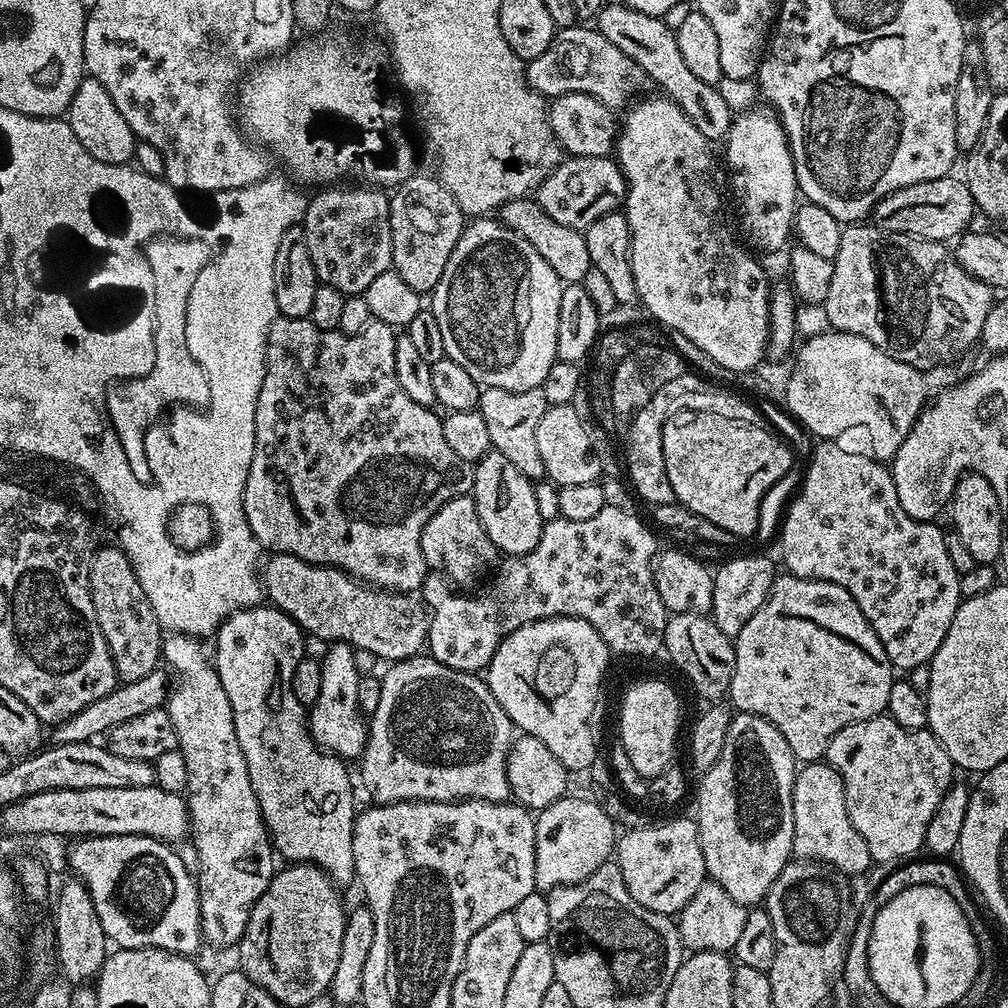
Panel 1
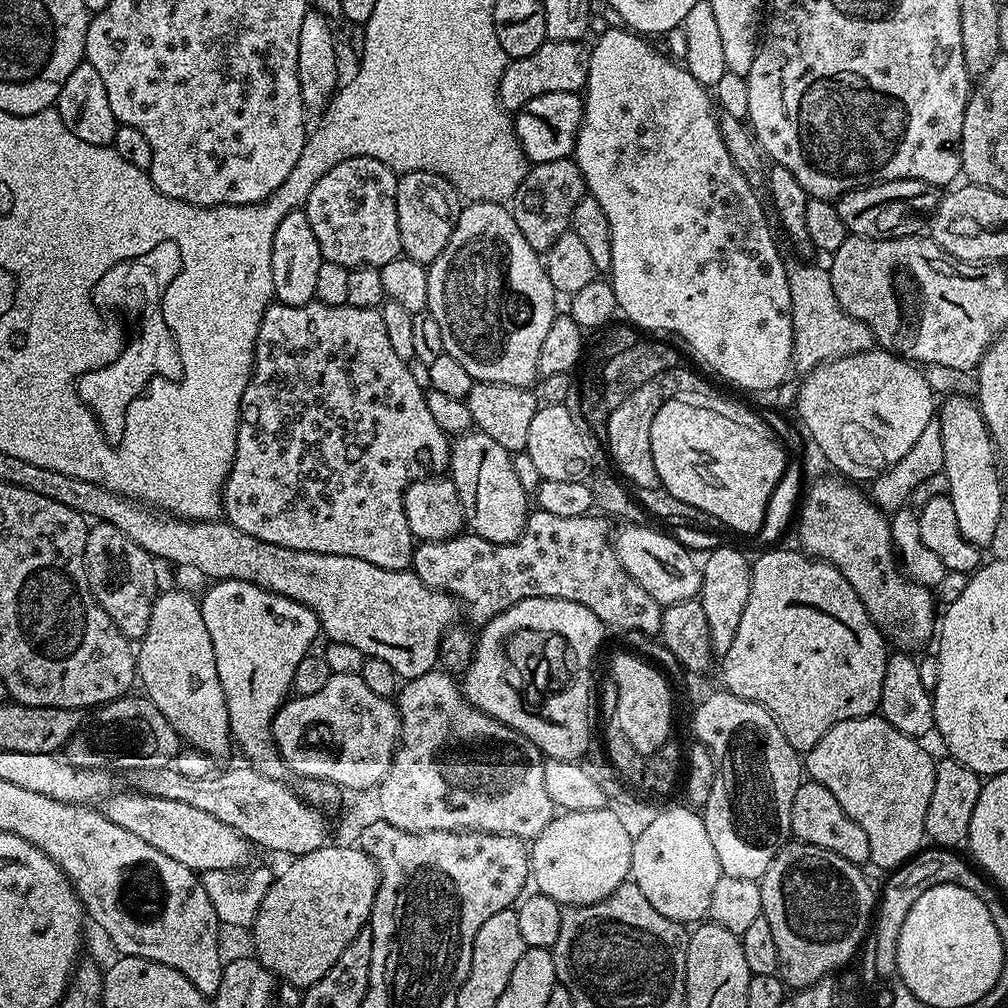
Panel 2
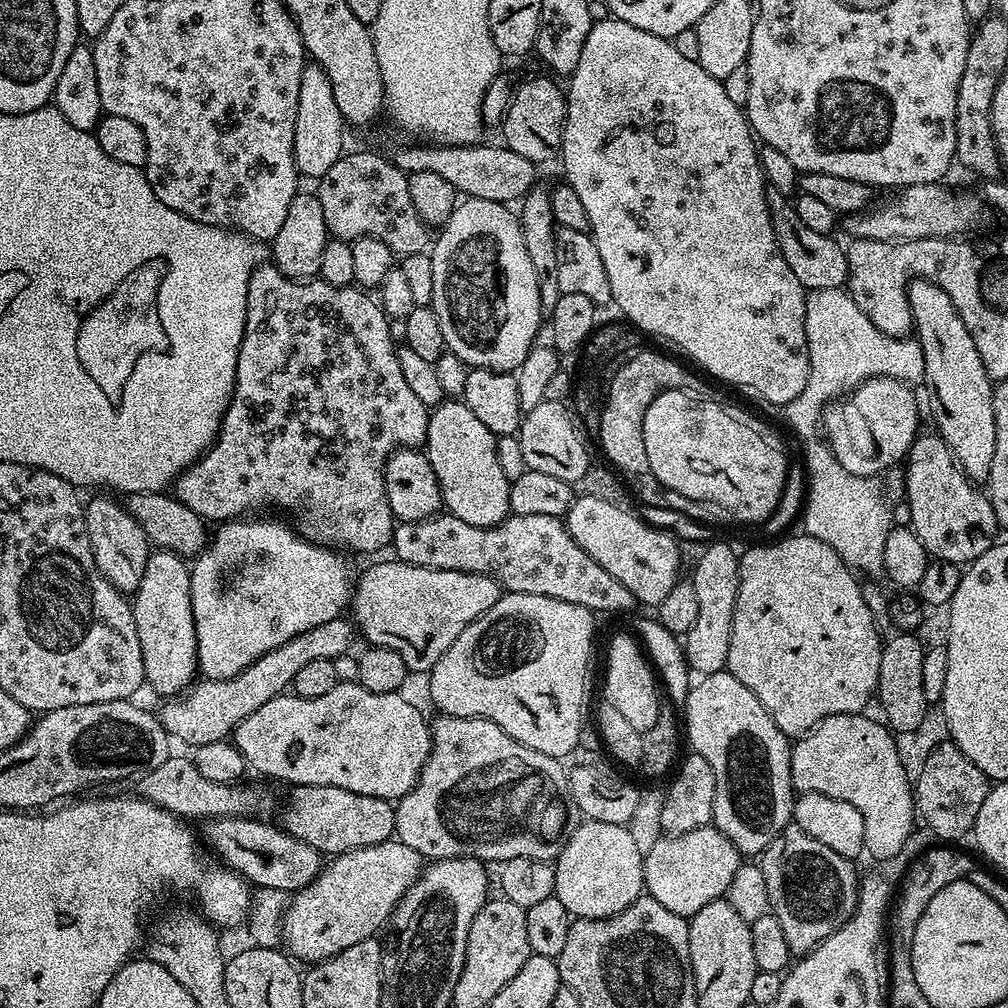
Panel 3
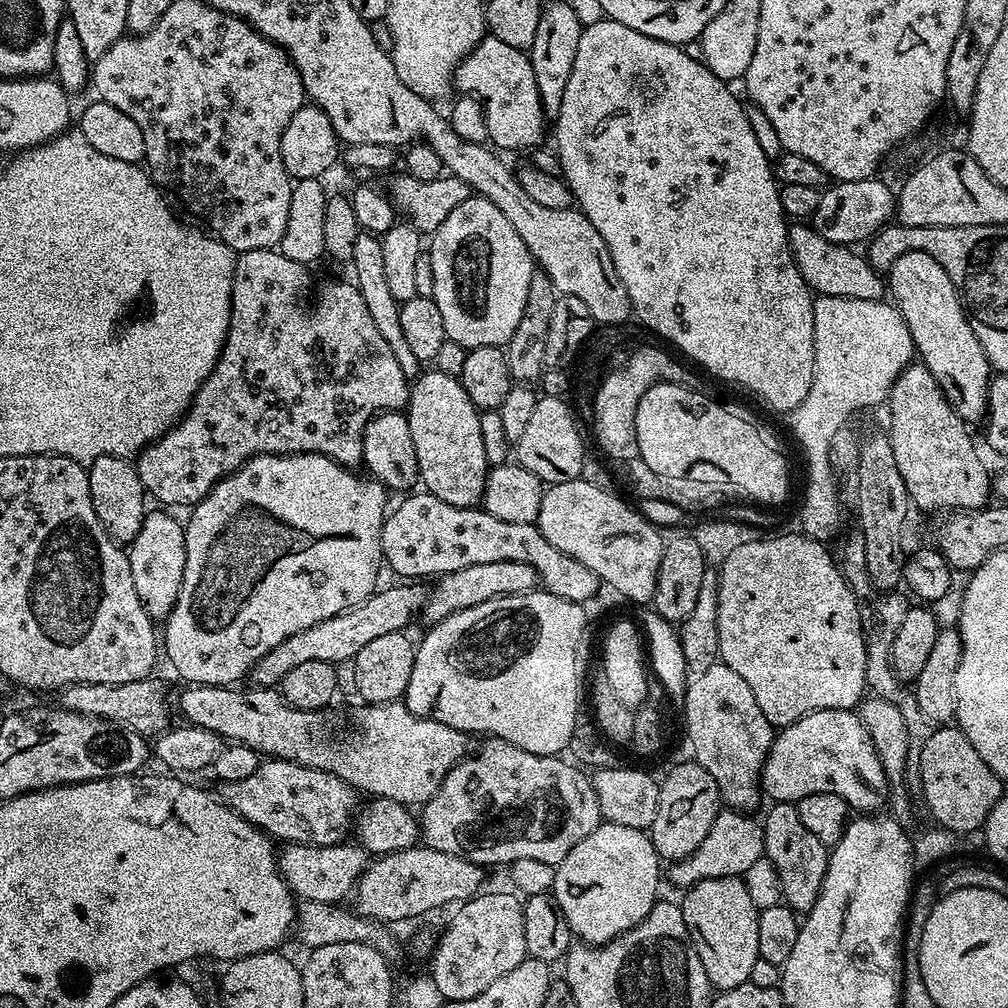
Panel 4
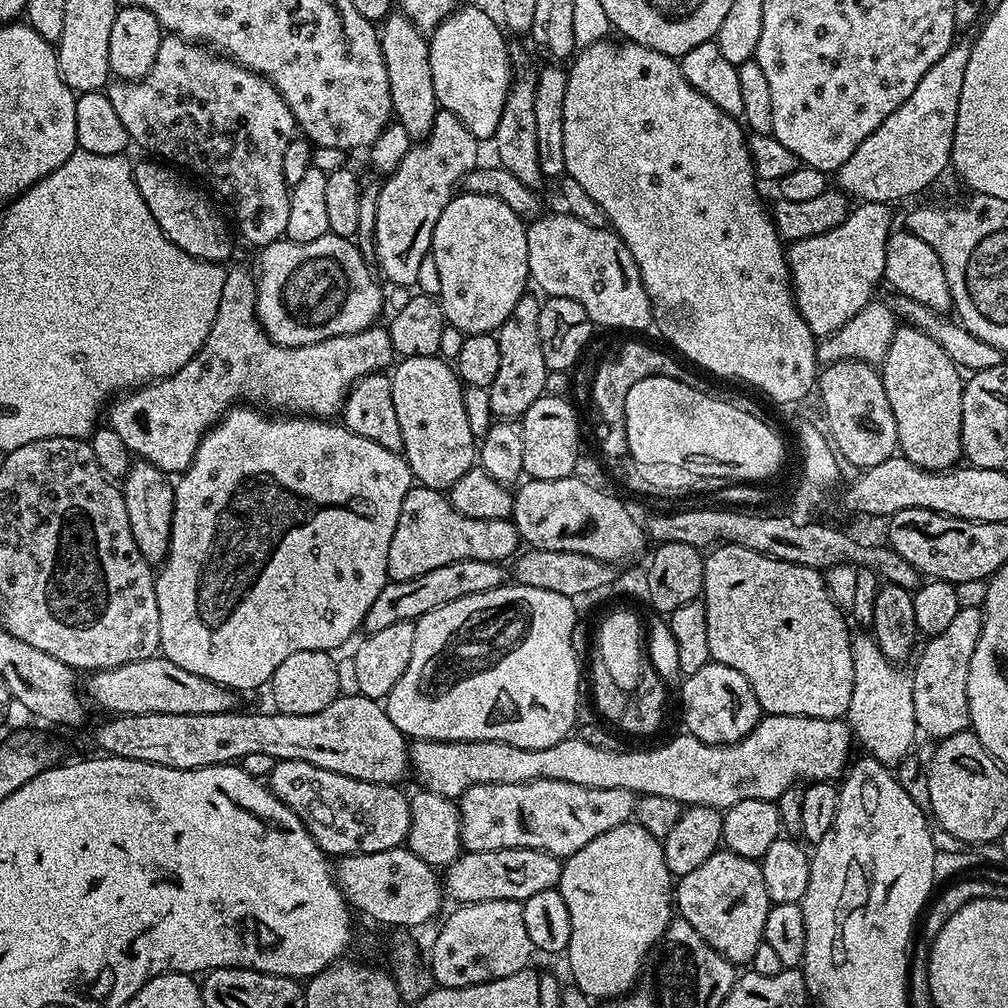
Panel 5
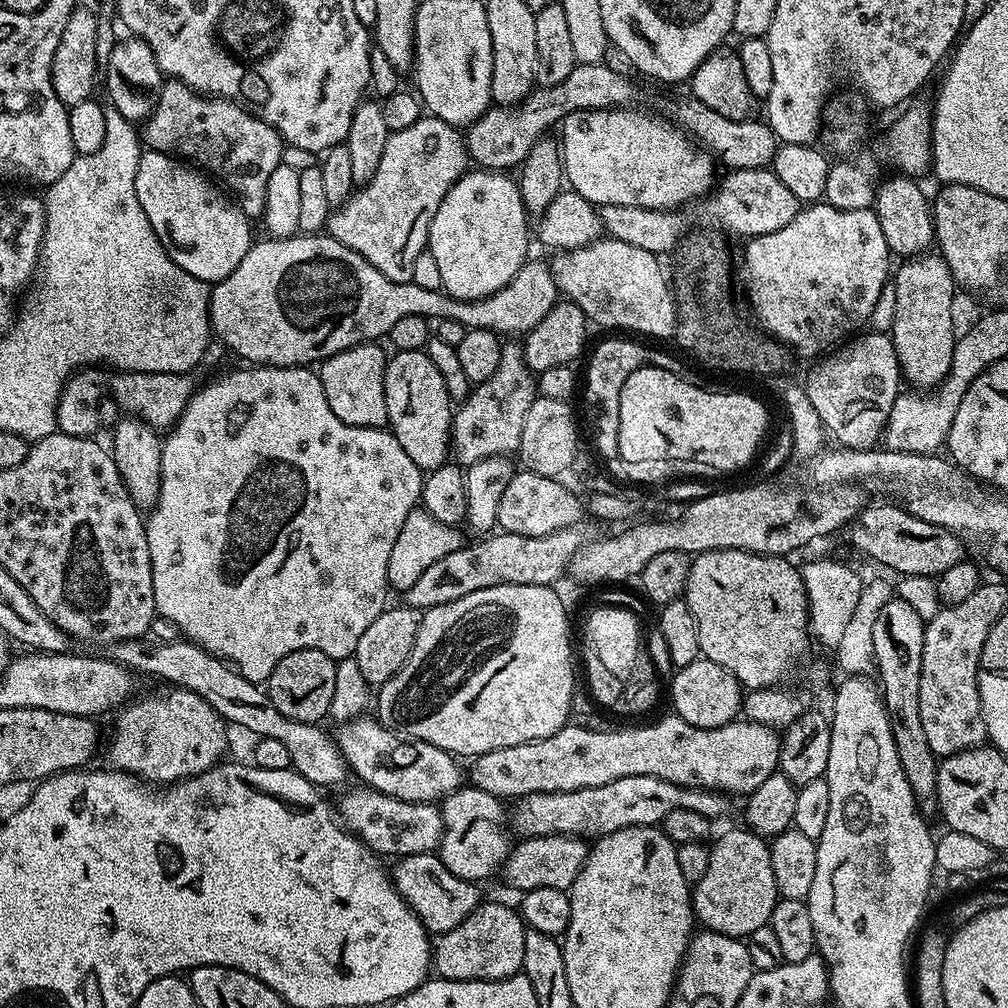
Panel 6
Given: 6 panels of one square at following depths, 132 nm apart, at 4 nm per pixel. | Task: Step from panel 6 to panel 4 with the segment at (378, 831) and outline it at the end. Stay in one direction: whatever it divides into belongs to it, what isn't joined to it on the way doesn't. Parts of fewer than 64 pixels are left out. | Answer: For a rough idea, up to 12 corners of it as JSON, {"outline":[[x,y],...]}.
{"outline":[[261,759],[221,783],[227,808],[280,842],[349,839],[357,789]]}

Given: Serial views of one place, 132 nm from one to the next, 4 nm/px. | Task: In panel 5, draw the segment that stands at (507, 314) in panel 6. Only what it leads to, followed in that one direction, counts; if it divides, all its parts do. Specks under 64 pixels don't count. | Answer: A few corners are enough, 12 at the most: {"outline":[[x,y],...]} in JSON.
{"outline":[[349,237],[259,249],[256,321],[287,348],[373,327],[381,281]]}

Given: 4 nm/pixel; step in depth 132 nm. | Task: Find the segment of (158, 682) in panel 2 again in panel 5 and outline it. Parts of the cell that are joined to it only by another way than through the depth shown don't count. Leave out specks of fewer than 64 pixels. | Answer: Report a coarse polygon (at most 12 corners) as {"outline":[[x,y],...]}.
{"outline":[[142,459],[122,478],[126,518],[142,558],[164,563],[176,493]]}

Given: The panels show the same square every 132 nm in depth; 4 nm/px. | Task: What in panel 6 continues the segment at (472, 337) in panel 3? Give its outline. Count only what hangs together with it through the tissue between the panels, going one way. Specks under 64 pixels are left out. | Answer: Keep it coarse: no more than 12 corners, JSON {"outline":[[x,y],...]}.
{"outline":[[500,170],[442,198],[426,250],[443,291],[481,300],[526,262],[524,203]]}

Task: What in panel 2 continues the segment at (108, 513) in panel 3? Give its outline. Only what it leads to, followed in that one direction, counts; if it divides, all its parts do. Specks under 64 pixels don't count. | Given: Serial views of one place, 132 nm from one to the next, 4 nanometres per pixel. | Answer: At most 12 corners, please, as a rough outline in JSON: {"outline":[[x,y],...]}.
{"outline":[[89,527],[88,584],[129,640],[160,592],[157,563],[117,527]]}

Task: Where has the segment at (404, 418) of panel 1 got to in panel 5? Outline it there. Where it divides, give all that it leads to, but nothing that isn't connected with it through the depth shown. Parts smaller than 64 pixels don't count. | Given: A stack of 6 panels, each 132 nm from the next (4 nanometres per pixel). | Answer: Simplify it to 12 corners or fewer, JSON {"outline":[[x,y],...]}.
{"outline":[[228,268],[204,344],[117,395],[133,457],[185,472],[229,408],[341,415],[394,364],[388,329],[276,344]]}

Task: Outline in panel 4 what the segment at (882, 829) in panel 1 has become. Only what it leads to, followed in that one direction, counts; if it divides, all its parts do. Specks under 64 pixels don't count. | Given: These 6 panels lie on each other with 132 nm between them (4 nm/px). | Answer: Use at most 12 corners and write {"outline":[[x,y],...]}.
{"outline":[[846,708],[783,725],[769,801],[838,794],[872,814],[889,795],[867,726]]}

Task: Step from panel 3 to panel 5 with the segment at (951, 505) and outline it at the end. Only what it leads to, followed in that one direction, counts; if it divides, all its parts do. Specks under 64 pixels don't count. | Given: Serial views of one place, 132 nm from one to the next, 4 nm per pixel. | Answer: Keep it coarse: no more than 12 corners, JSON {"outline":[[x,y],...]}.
{"outline":[[900,326],[878,371],[899,455],[931,472],[964,451],[966,380]]}

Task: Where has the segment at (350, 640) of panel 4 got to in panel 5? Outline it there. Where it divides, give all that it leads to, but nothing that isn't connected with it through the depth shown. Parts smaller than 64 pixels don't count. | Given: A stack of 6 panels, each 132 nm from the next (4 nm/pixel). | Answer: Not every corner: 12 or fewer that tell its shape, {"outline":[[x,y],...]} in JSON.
{"outline":[[463,560],[388,582],[365,633],[417,621],[505,583],[494,562]]}

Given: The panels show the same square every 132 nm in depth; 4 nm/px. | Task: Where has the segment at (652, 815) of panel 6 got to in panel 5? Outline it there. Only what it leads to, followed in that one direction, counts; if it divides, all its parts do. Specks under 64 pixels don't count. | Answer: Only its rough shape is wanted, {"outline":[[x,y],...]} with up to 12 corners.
{"outline":[[470,786],[464,852],[567,858],[629,823],[621,788]]}

